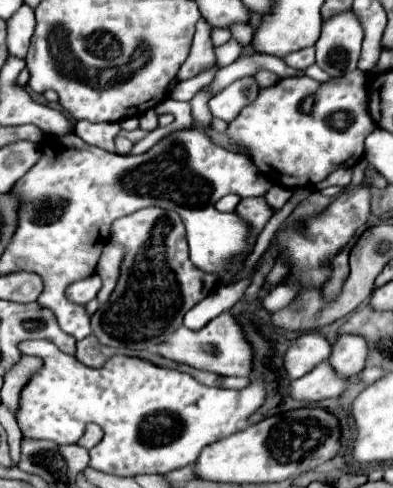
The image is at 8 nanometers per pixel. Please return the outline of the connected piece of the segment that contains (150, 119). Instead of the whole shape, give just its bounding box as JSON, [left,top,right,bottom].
[139,109,157,131]

